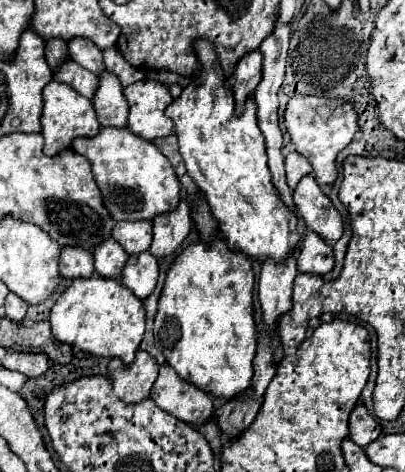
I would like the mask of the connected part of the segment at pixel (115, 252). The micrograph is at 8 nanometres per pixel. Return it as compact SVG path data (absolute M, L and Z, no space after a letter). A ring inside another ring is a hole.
M107 239L103 245L95 249L93 255L95 255L95 273L99 277L121 279L121 271L129 255L115 239Z

